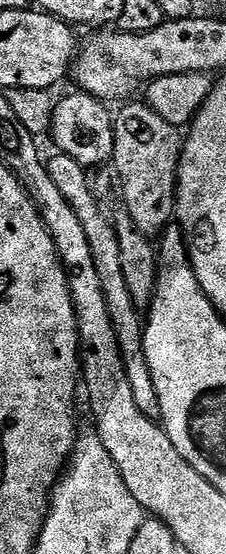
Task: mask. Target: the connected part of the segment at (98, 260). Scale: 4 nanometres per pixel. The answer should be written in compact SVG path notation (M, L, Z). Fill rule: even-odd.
M57 152L54 153L53 156L54 157L50 161L49 159L46 161L46 168L48 173L51 175L52 182L55 183L55 186L57 186L60 191L62 191L67 202L70 202L72 209L75 210L75 214L79 217L79 222L83 225L83 230L86 231L87 242L90 243L92 258L95 260L95 268L99 275L99 282L102 283L103 298L106 299L107 314L111 317L112 326L115 329L115 336L118 339L120 354L124 357L128 357L130 355L131 358L132 356L137 358L137 360L130 359L127 364L130 371L129 381L131 382L131 390L135 390L135 403L138 404L139 410L143 414L147 414L147 418L149 420L160 421L161 411L159 410L159 398L155 394L155 386L151 382L149 369L144 367L142 361L140 360L143 354L141 346L142 338L144 336L144 323L142 322L140 311L131 298L131 294L127 290L127 284L124 281L119 259L118 236L114 232L112 221L110 220L108 214L106 216L106 214L101 210L98 204L100 201L98 200L96 191L92 186L91 180L89 184L89 180L87 178L87 176L89 176L88 171L82 167L79 162L75 162L75 160L69 155L63 155Z

